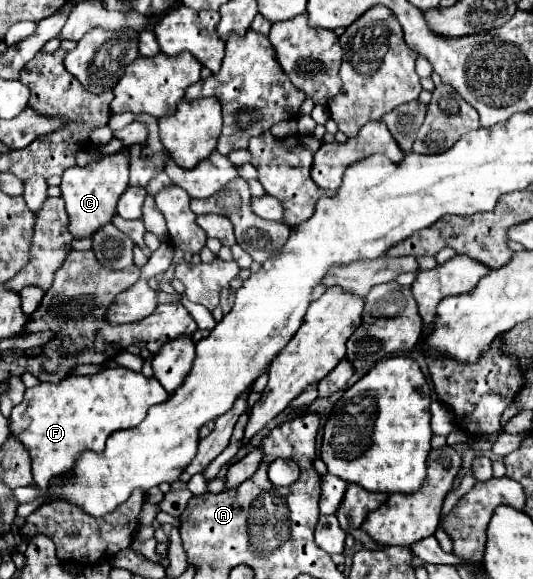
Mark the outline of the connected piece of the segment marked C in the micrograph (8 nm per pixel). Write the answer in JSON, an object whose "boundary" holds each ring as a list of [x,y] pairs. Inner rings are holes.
{"boundary":[[[121,149],[113,155],[103,155],[97,161],[91,161],[91,165],[85,167],[71,167],[63,173],[61,183],[61,197],[65,199],[67,215],[71,219],[69,229],[75,239],[91,237],[101,225],[109,223],[115,215],[117,201],[121,193],[129,185],[129,149]]]}

